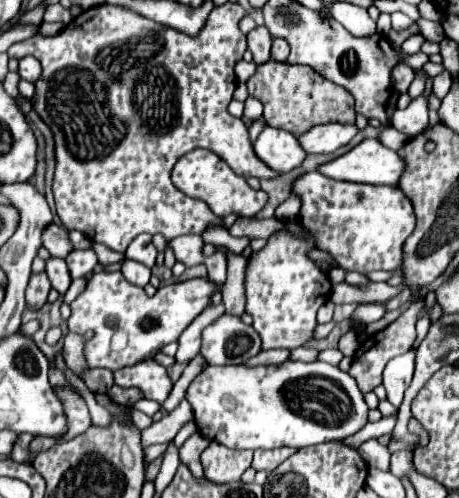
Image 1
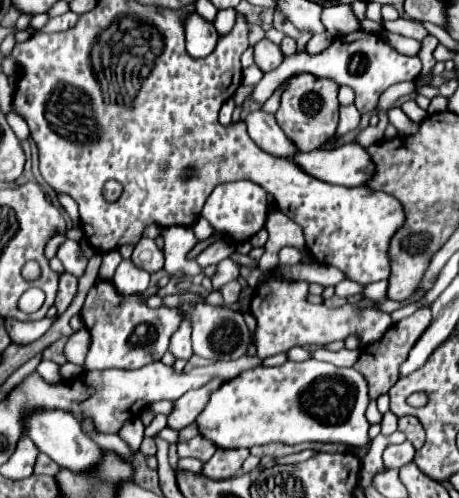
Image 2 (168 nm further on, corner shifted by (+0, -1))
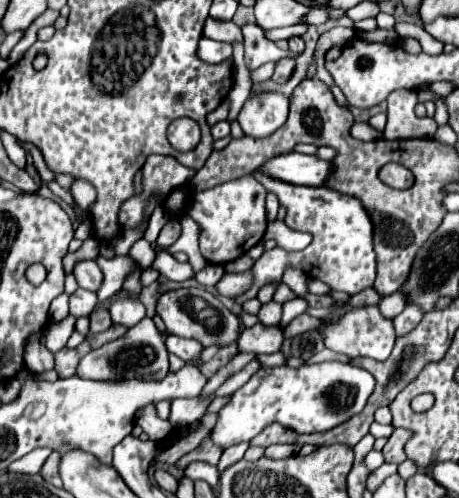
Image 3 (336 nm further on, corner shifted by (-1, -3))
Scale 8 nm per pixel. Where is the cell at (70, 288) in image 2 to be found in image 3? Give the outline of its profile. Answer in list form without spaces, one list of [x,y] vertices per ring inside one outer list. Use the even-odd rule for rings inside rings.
[[[76,289],[70,295],[70,315],[78,317],[88,317],[92,313],[92,309],[98,303],[98,295],[94,291],[88,289]]]

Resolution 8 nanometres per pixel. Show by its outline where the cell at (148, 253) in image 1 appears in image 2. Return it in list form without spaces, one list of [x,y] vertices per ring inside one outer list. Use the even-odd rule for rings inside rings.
[[[139,239],[139,243],[133,249],[131,261],[139,269],[145,269],[149,273],[155,273],[155,271],[161,271],[163,269],[165,257],[163,257],[163,249],[159,249],[153,239]]]

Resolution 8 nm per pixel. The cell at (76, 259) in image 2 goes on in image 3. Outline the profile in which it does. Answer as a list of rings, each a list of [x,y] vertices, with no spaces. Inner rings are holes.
[[[84,259],[84,261],[76,261],[74,265],[74,277],[78,281],[78,285],[82,289],[90,289],[90,291],[98,291],[100,287],[100,267],[96,265],[94,259]]]

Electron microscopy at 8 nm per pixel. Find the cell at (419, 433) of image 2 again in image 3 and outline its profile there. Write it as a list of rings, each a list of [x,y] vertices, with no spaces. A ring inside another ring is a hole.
[[[394,429],[394,433],[390,435],[390,439],[388,439],[388,443],[384,445],[384,449],[382,449],[382,453],[384,453],[384,459],[388,461],[388,463],[402,463],[404,459],[406,459],[406,451],[404,451],[404,445],[406,445],[406,441],[412,437],[414,433],[412,431],[408,431],[408,429]]]

